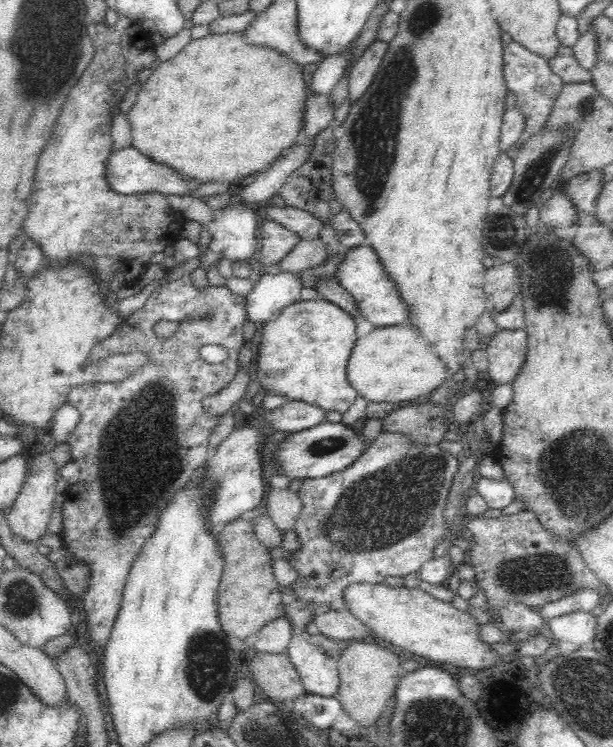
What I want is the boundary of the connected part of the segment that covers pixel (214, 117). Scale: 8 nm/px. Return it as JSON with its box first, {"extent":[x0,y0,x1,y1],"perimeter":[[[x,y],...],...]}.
{"extent":[127,32,310,186],"perimeter":[[[240,32],[228,34],[209,34],[205,37],[190,41],[174,57],[162,61],[158,68],[154,69],[150,78],[141,84],[140,91],[137,93],[137,99],[127,112],[127,117],[131,126],[132,140],[130,147],[135,148],[156,164],[163,164],[182,177],[191,177],[198,180],[202,185],[213,184],[214,182],[230,183],[234,186],[251,174],[257,174],[259,171],[270,166],[276,157],[279,157],[285,150],[292,147],[298,140],[302,124],[302,111],[306,95],[310,91],[306,88],[302,66],[294,64],[285,54],[278,54],[271,48],[260,48],[246,44],[242,40]]]}

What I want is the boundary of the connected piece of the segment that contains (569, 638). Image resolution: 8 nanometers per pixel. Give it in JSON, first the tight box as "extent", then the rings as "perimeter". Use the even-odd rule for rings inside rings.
{"extent":[545,612,597,647],"perimeter":[[[572,612],[547,621],[545,631],[553,640],[583,647],[594,640],[597,619],[590,612]]]}

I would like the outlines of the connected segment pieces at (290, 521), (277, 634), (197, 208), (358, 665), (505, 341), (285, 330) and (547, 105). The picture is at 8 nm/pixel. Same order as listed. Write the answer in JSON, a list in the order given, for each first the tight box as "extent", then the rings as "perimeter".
[{"extent":[264,488,302,532],"perimeter":[[[288,488],[272,490],[266,498],[264,514],[272,519],[278,530],[285,532],[293,530],[302,507],[298,494],[294,494]]]},{"extent":[249,615,293,654],"perimeter":[[[281,615],[255,633],[249,646],[252,646],[257,654],[280,654],[287,650],[293,631],[287,618]]]},{"extent":[159,192,258,262],"perimeter":[[[159,192],[165,196],[166,202],[172,205],[172,209],[179,211],[190,218],[190,221],[195,221],[208,227],[210,233],[210,242],[208,242],[208,250],[210,255],[218,257],[220,259],[226,258],[230,262],[246,262],[249,258],[254,256],[256,252],[256,240],[254,232],[258,230],[258,224],[256,221],[255,208],[250,206],[244,206],[239,202],[230,203],[224,209],[212,209],[210,206],[206,206],[198,200],[192,200],[190,206],[188,206],[188,198],[186,195],[179,195],[174,193]]]},{"extent":[338,639,406,730],"perimeter":[[[371,639],[344,643],[338,659],[338,668],[338,708],[358,721],[364,730],[379,718],[389,699],[395,694],[398,682],[406,674],[402,669],[401,658]]]},{"extent":[483,328,527,384],"perimeter":[[[499,328],[483,346],[489,360],[487,376],[496,384],[511,383],[527,351],[527,329]]]},{"extent":[254,300,358,415],"perimeter":[[[327,300],[300,301],[285,306],[262,327],[261,343],[254,362],[256,374],[254,384],[265,389],[269,394],[276,394],[288,401],[300,401],[311,404],[325,412],[337,412],[346,415],[358,396],[347,381],[346,365],[352,347],[356,342],[354,333],[357,320],[346,314],[341,308]]]},{"extent":[502,41,562,141],"perimeter":[[[511,41],[502,47],[504,85],[506,91],[514,95],[514,106],[523,116],[522,141],[527,141],[536,136],[545,126],[552,105],[562,90],[562,79],[550,71],[547,59],[524,48],[520,43]]]}]

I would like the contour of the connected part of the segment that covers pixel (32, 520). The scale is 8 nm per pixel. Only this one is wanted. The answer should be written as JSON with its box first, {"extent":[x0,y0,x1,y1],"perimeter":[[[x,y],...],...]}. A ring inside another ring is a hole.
{"extent":[6,451,62,542],"perimeter":[[[45,451],[36,456],[31,456],[32,462],[27,468],[26,480],[21,489],[20,495],[14,500],[12,507],[6,512],[6,519],[10,523],[10,529],[22,539],[30,542],[39,542],[40,537],[44,534],[50,516],[52,516],[52,509],[54,508],[54,500],[56,496],[62,491],[62,482],[60,479],[60,472],[58,465],[54,458]]]}

